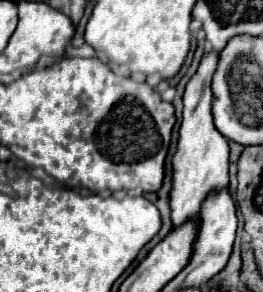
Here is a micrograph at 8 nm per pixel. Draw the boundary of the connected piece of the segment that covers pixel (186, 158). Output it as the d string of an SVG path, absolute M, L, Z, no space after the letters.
M209 51L203 55L197 73L189 79L183 93L183 123L179 129L177 153L173 157L173 191L171 191L171 221L181 225L187 219L197 219L201 203L209 191L229 183L229 143L215 129L213 123L213 91L211 79L215 75L219 55Z

